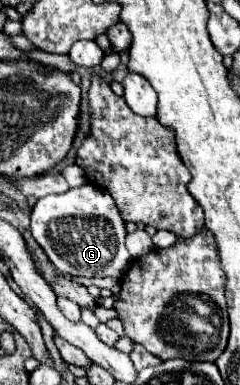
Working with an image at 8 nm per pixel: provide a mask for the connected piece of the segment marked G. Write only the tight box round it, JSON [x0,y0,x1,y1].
[31,184,131,279]

